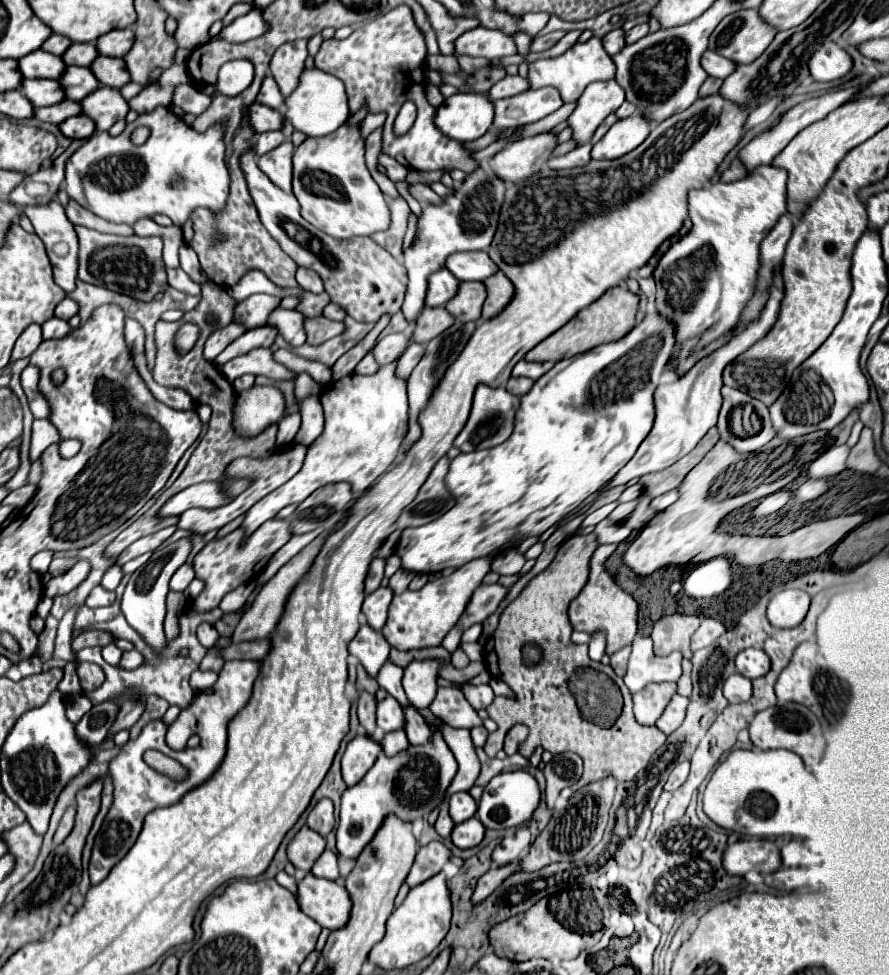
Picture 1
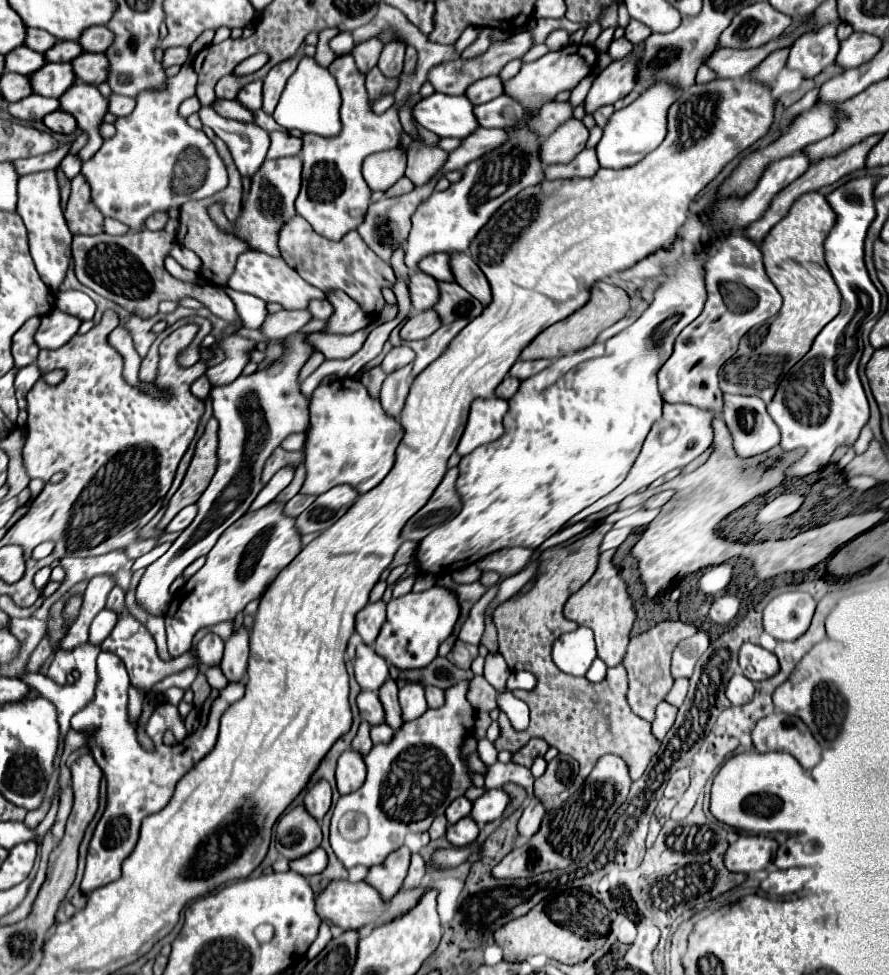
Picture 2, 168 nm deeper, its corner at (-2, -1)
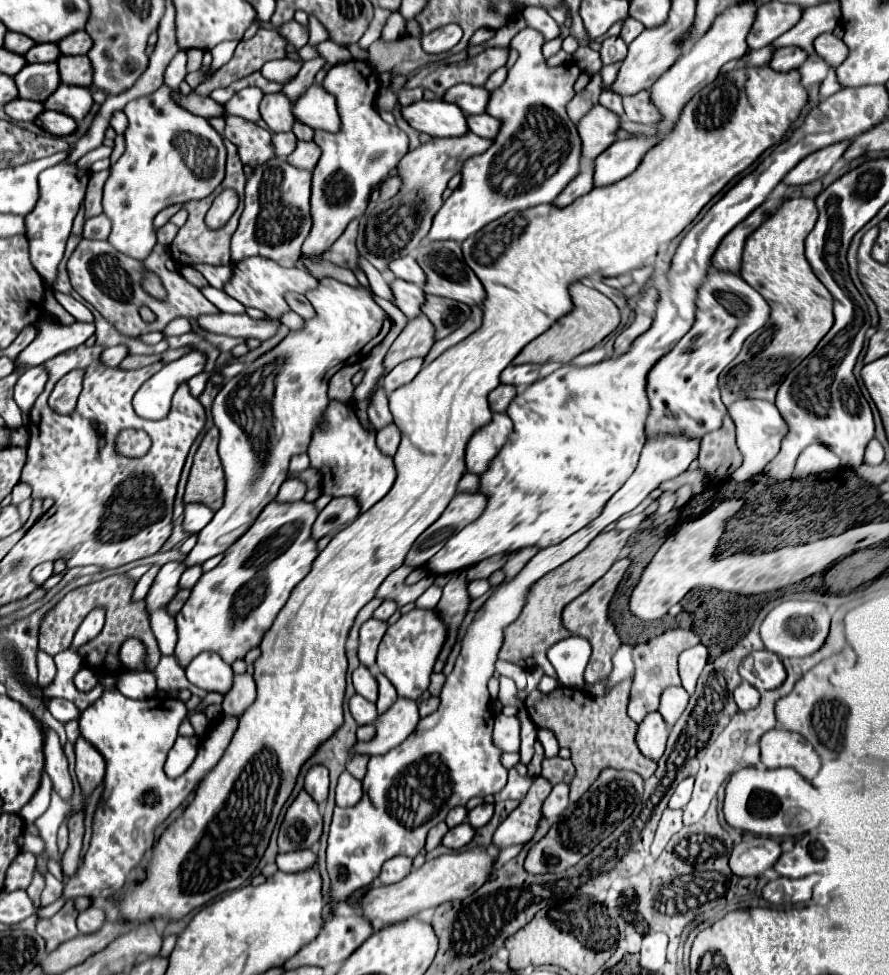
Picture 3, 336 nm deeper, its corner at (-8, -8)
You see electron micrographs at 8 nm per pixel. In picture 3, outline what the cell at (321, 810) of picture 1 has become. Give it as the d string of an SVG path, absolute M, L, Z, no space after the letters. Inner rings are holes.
M323 765L313 767L305 777L305 791L313 797L317 805L323 805L329 797L329 773Z

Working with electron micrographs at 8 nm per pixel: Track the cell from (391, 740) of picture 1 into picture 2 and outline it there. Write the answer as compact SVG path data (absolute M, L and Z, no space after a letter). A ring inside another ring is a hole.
M387 724L371 726L371 740L373 740L373 744L381 744L383 740L389 740L391 736L393 736L393 728L389 728Z

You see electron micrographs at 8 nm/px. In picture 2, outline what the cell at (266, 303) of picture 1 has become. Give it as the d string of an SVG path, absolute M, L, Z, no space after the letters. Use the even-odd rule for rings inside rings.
M143 228L141 232L127 232L123 236L107 236L107 234L83 236L79 234L79 236L73 236L73 248L71 248L75 276L83 286L123 306L129 314L137 314L139 318L155 316L157 306L163 300L179 302L181 298L189 296L189 298L199 300L215 316L223 320L237 320L239 316L235 316L235 304L231 304L231 298L223 292L221 286L213 286L213 284L197 286L191 282L177 280L165 270L163 260L173 246L175 246L175 236L163 230L151 232Z

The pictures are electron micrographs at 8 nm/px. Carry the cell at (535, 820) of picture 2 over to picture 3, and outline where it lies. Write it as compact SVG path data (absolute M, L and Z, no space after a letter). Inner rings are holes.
M561 783L561 785L555 785L553 791L549 793L549 797L545 799L541 811L543 811L543 819L553 819L553 817L559 817L563 813L563 809L569 805L569 785Z

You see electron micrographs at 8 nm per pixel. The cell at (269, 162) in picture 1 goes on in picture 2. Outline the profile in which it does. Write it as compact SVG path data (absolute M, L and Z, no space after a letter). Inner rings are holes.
M299 156L265 160L251 178L251 188L249 194L243 198L243 208L239 218L233 223L225 223L224 226L217 224L219 228L241 240L247 240L251 250L259 250L269 256L279 256L277 238L283 224L295 216L295 198L301 188L301 168L303 162Z

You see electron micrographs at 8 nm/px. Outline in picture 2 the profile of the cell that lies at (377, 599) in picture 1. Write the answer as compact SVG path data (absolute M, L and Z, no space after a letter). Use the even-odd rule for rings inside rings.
M383 600L367 604L357 614L357 618L355 618L355 630L359 632L359 636L363 638L365 644L373 644L375 642L383 620L385 620L385 602Z

